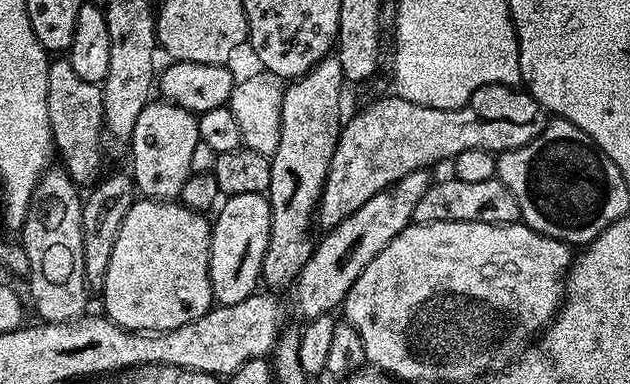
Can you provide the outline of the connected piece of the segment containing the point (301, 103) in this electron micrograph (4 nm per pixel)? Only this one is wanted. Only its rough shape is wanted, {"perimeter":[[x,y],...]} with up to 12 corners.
{"perimeter":[[339,58],[291,80],[270,156],[263,282],[310,261],[340,136]]}

